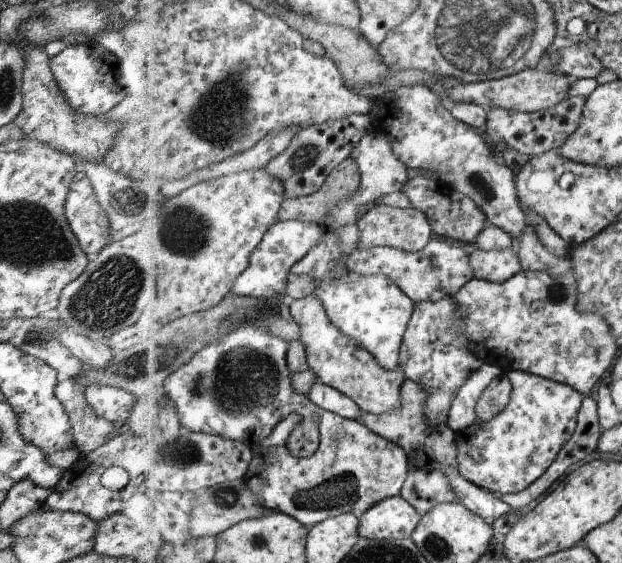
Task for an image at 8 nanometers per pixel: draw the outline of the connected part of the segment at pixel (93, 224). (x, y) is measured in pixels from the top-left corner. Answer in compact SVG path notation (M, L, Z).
M84 172L75 173L63 203L63 212L70 231L86 255L97 254L109 243L108 218L98 206Z

